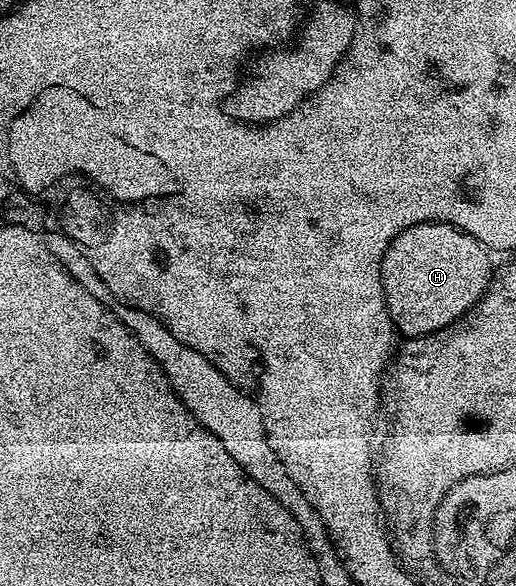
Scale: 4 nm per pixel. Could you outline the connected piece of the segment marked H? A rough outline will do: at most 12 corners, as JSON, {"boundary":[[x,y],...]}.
{"boundary":[[412,224],[380,266],[397,335],[459,320],[492,275],[457,224]]}

